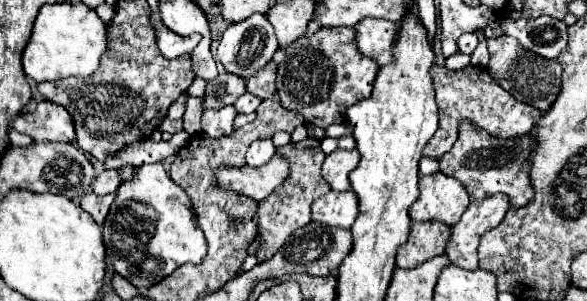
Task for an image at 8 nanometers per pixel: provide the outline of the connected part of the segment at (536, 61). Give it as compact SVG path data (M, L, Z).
M502 34L498 38L490 38L488 50L490 50L490 62L488 62L486 70L506 92L510 92L516 100L530 104L542 112L546 112L552 106L552 102L556 100L556 96L560 92L562 66L558 64L558 60L548 60L540 54L528 52L526 48L522 48L522 44L516 38L506 36L506 34Z

